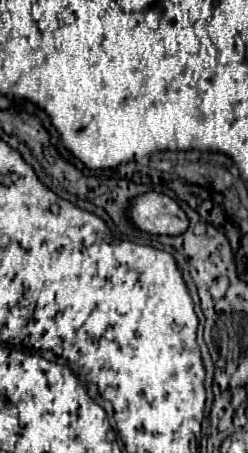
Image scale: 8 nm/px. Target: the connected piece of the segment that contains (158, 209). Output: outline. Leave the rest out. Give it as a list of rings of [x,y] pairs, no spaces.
[[[147,192],[133,200],[133,208],[129,210],[133,224],[149,234],[165,234],[179,236],[189,228],[187,214],[179,208],[179,204],[157,192]]]

